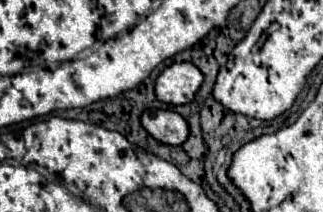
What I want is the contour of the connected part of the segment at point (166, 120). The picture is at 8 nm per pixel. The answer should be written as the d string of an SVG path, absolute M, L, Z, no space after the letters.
M147 110L141 116L143 128L159 142L179 146L189 138L189 124L173 110Z

